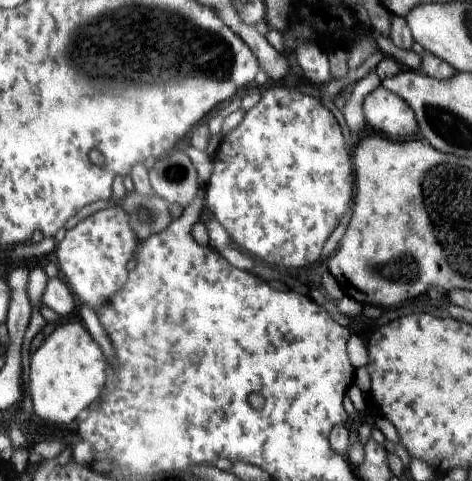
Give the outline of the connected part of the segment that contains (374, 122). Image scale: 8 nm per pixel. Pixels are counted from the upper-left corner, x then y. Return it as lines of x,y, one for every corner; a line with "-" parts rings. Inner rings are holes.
381,85
364,98
362,109
367,124
388,138
404,138
418,130
411,106

